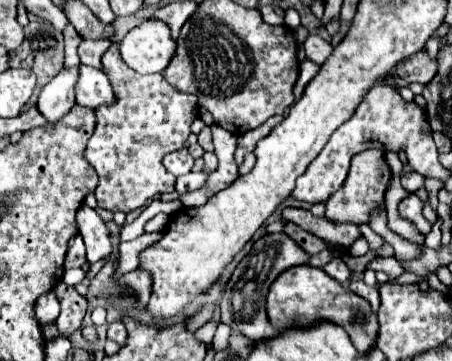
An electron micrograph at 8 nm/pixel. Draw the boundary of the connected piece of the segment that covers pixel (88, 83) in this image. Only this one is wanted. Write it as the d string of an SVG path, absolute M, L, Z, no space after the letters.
M80 64L80 74L76 82L76 104L86 108L96 108L114 100L112 86L102 70Z

